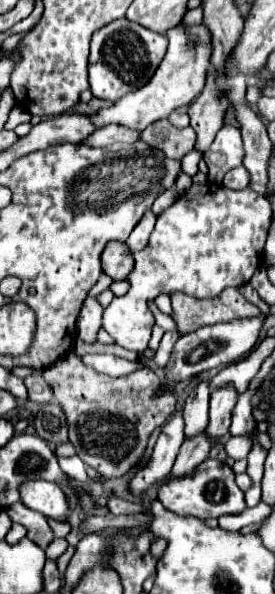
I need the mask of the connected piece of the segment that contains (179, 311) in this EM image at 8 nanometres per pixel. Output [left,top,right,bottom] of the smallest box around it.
[171,287,259,333]

